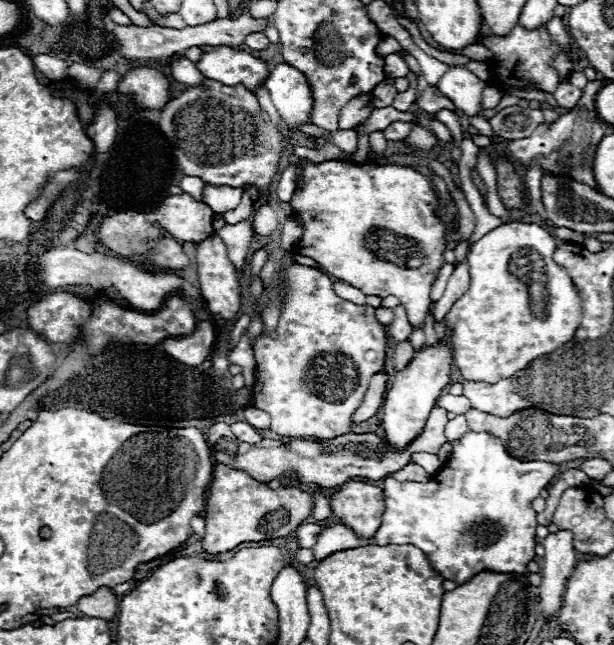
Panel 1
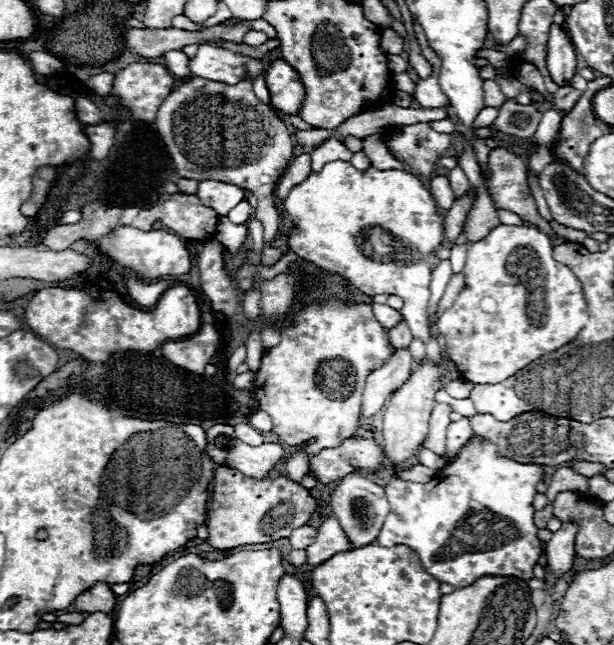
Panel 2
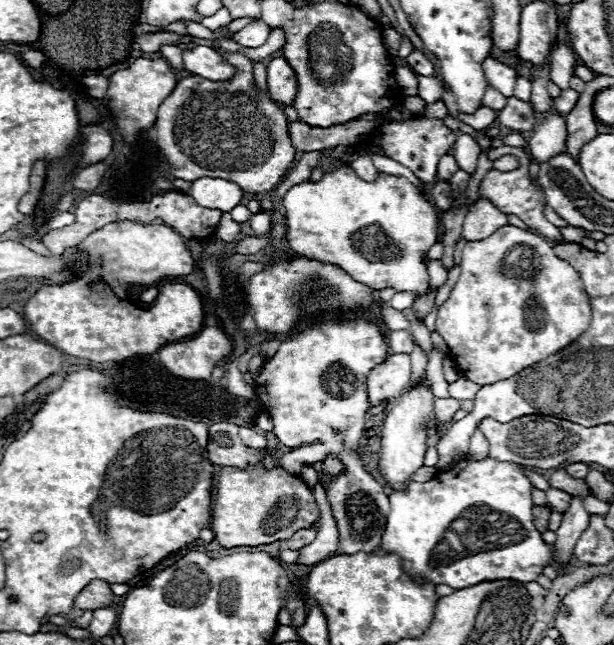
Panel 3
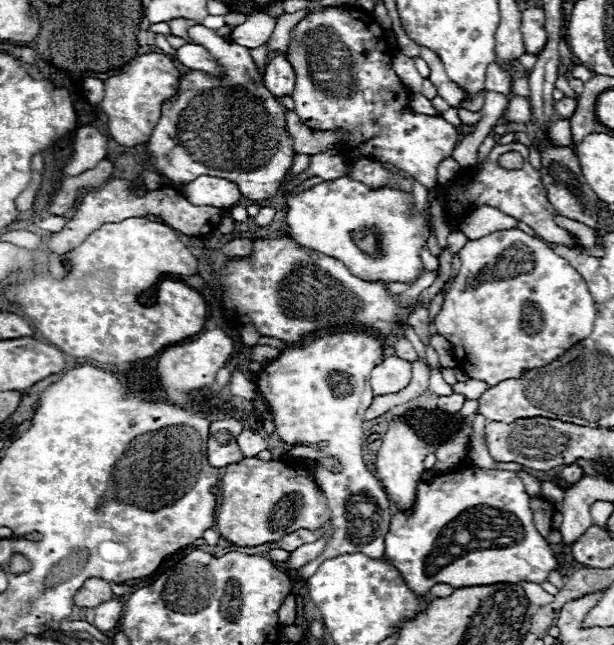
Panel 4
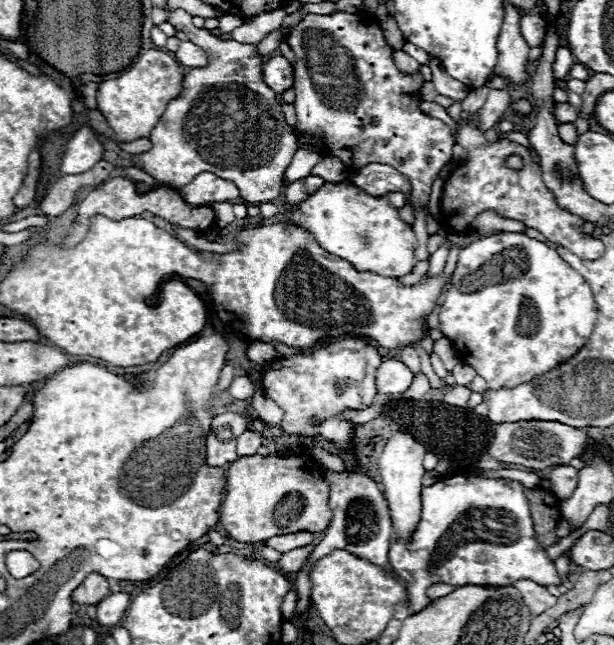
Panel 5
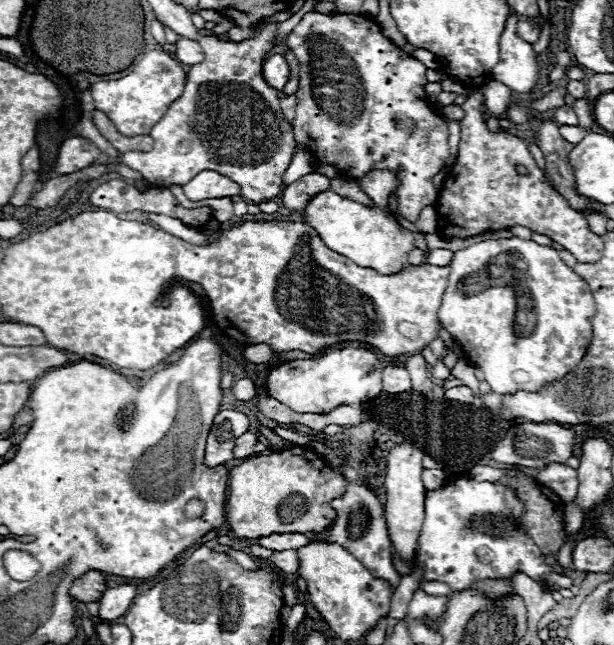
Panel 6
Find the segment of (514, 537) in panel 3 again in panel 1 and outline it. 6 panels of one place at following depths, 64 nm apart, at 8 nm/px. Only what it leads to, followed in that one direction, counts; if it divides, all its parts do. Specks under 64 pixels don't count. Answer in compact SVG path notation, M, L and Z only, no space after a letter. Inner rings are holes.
M468 430L462 438L452 442L452 456L442 466L440 474L426 484L420 482L396 482L392 478L384 480L384 516L374 542L386 544L412 544L420 548L428 558L432 568L444 578L456 584L464 584L476 572L490 568L496 572L518 572L526 574L526 564L534 558L536 544L536 512L532 510L532 500L540 496L540 490L552 484L560 474L560 464L532 460L520 462L502 446L502 440L490 436L488 432Z

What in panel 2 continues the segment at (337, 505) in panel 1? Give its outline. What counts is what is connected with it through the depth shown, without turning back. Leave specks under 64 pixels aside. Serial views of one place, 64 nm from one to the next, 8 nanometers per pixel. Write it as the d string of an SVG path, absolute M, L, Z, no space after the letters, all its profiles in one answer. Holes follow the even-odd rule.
M354 472L336 484L334 492L330 494L330 510L336 516L336 520L340 520L344 532L352 540L352 548L360 548L360 546L372 544L378 538L378 532L384 524L386 514L390 512L390 506L388 506L382 486L374 484L360 472Z

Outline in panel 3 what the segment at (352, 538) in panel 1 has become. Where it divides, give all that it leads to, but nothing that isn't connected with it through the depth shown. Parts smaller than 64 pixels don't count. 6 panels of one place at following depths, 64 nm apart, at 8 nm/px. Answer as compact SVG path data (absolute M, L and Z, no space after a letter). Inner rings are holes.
M320 484L312 486L312 494L314 500L320 508L320 522L318 522L318 536L312 544L300 548L300 560L298 564L306 564L306 566L314 566L326 558L330 558L332 554L338 552L338 528L336 528L336 520L332 516L326 492Z

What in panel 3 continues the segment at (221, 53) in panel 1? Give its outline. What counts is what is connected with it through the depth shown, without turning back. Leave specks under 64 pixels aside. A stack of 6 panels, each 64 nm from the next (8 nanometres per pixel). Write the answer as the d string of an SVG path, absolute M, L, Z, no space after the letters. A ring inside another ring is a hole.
M196 46L194 50L184 50L184 64L190 74L214 82L232 80L232 76L236 74L236 68L230 66L218 50L208 46Z

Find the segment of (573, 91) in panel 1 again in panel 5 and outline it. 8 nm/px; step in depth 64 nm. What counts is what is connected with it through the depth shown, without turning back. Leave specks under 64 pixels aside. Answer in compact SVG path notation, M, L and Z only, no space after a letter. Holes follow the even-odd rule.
M558 102L558 104L554 104L554 116L558 122L574 122L576 108L570 102Z

